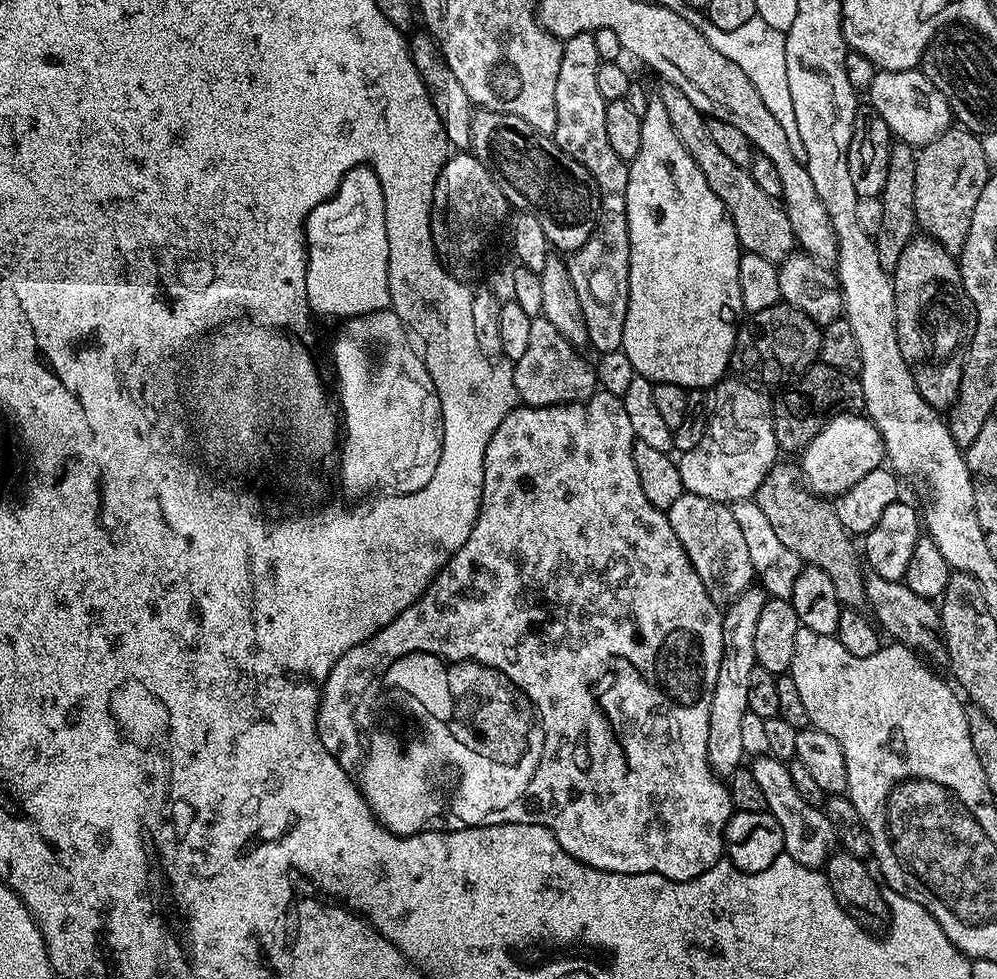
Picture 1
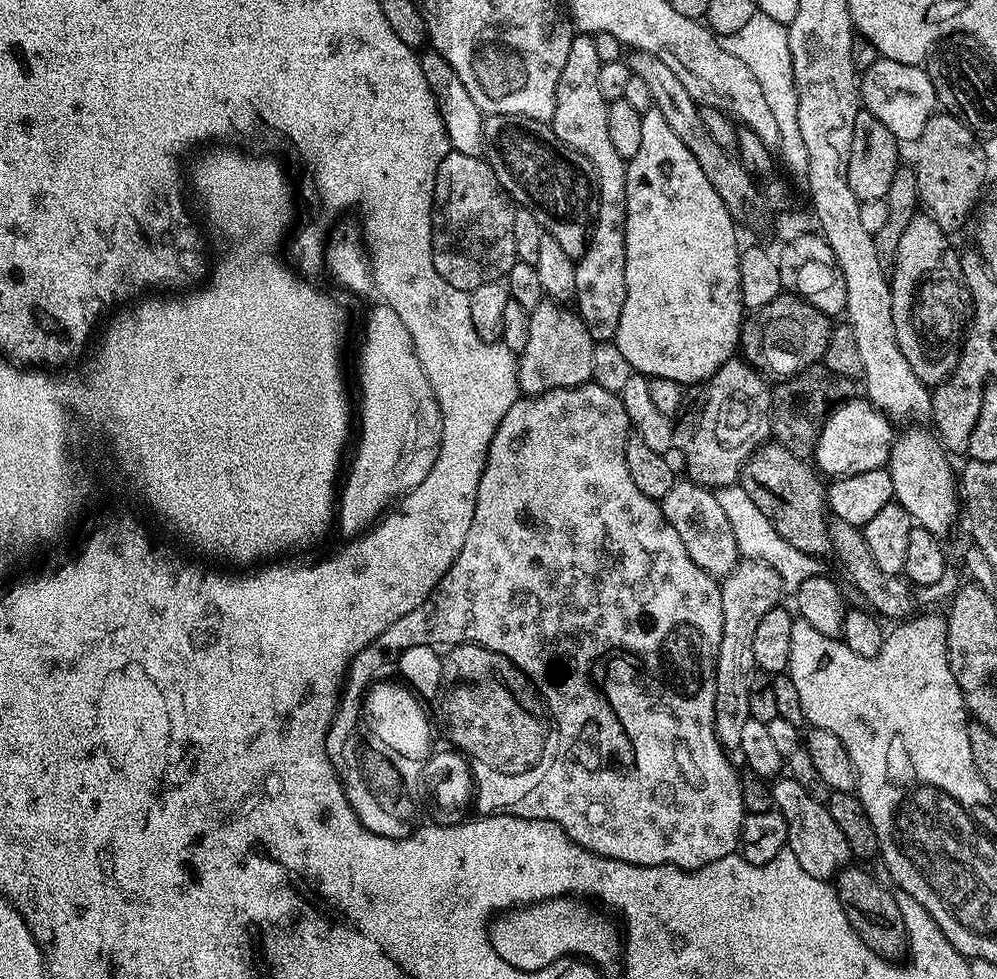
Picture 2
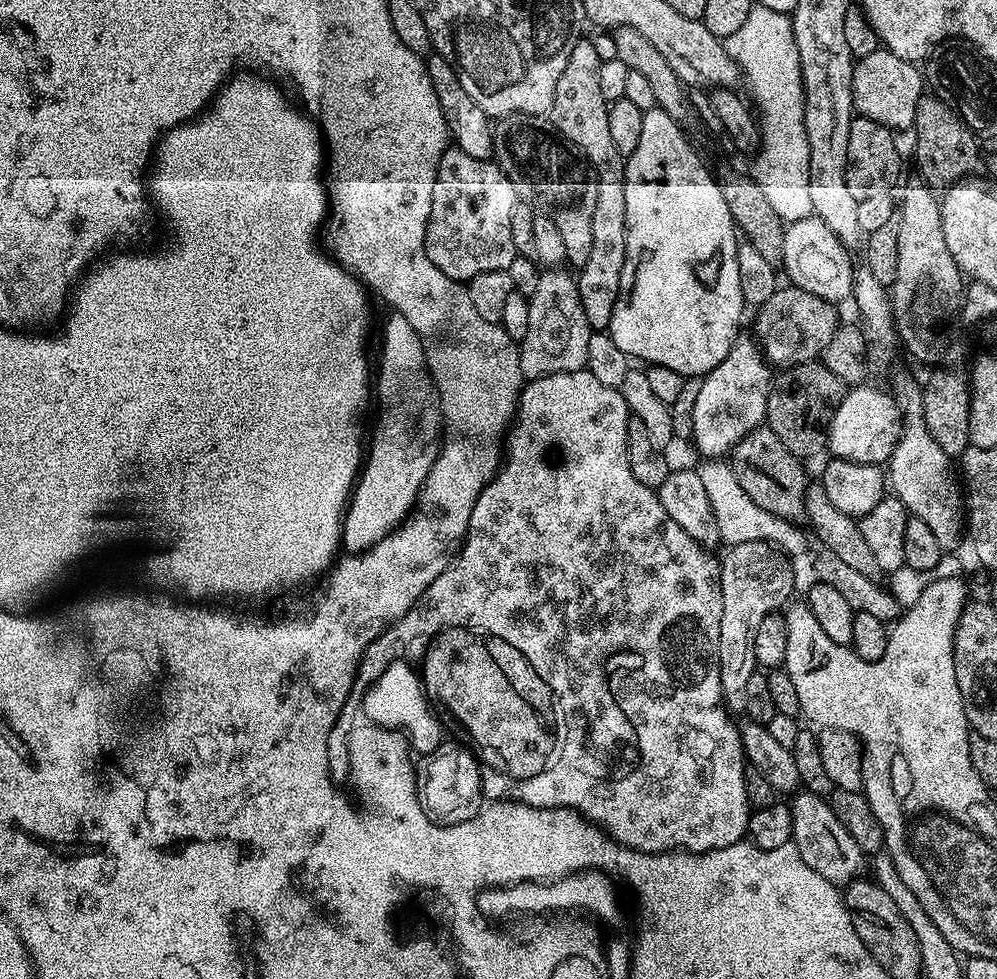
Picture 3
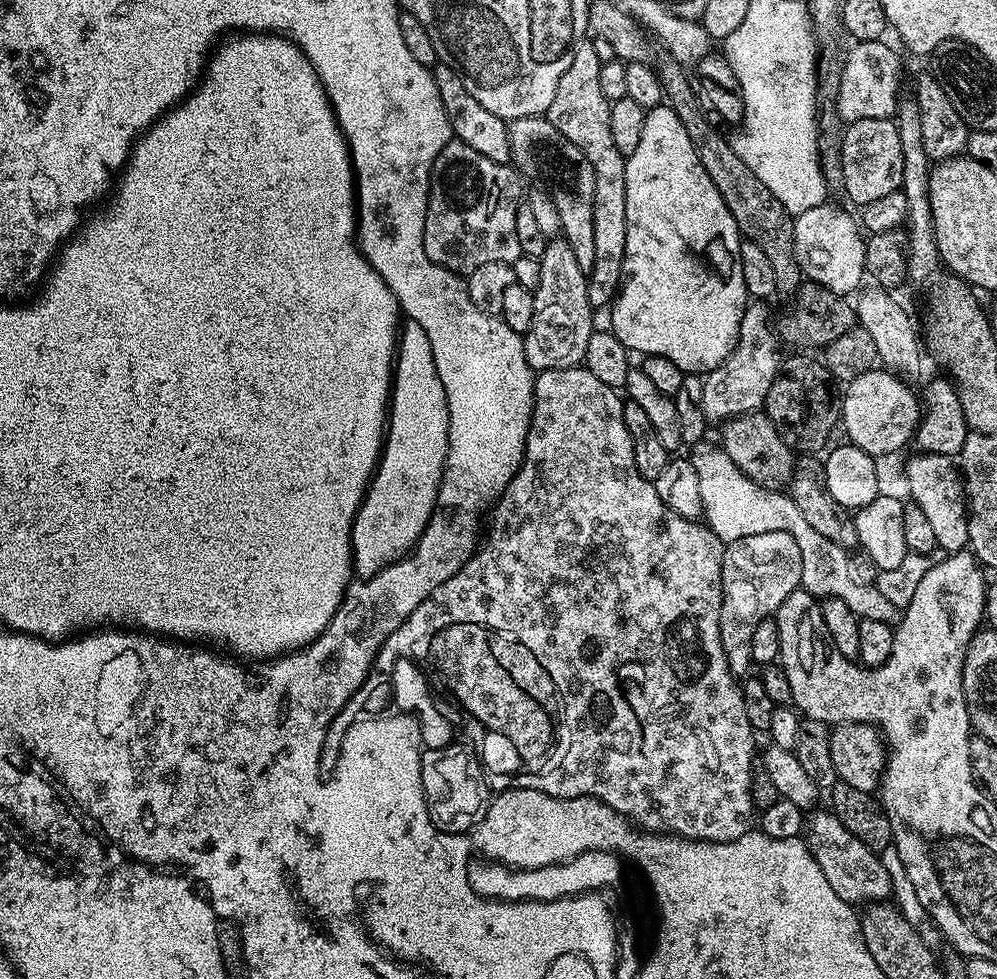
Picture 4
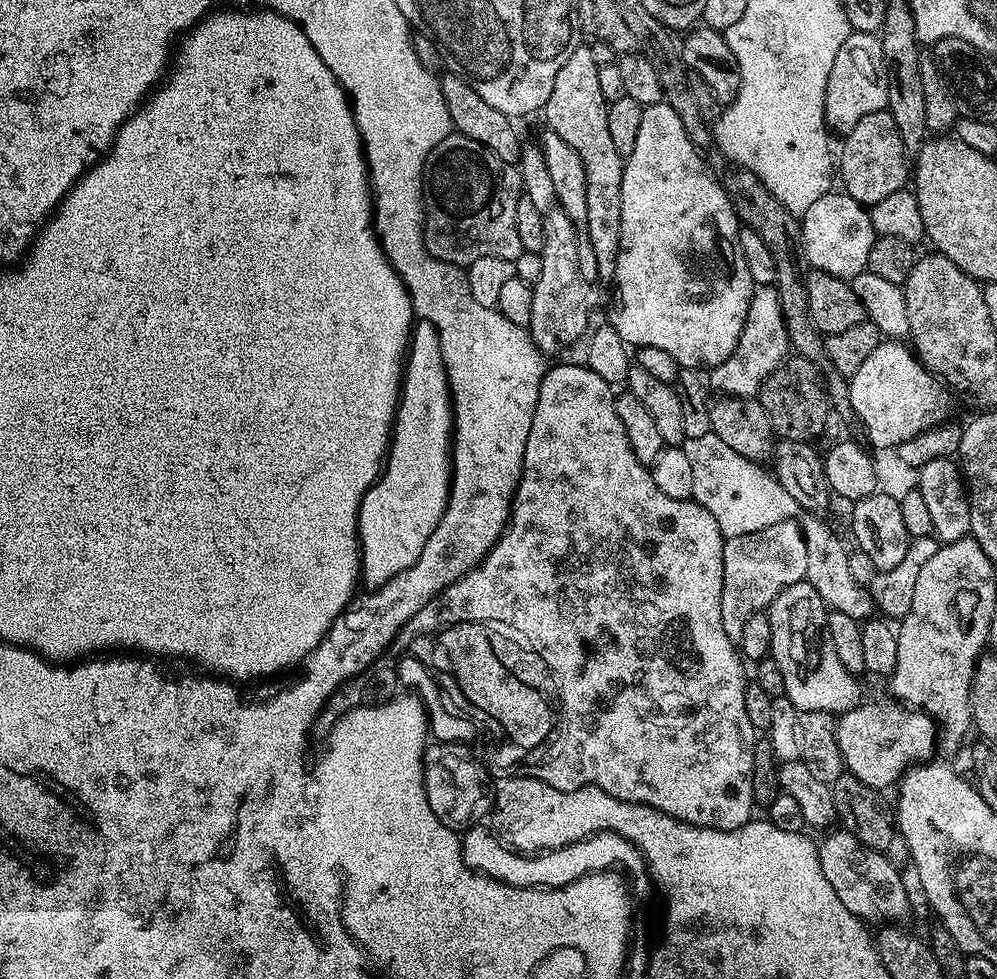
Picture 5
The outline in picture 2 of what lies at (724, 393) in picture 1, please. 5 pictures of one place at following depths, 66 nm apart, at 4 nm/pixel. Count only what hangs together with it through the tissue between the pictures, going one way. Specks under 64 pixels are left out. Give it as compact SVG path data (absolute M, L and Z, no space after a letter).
M733 358L725 362L712 375L712 379L707 381L706 387L708 397L702 410L702 418L698 422L698 434L694 434L694 442L690 442L683 456L684 464L688 467L687 479L715 490L737 483L744 471L744 463L772 436L772 388L769 381L743 358Z

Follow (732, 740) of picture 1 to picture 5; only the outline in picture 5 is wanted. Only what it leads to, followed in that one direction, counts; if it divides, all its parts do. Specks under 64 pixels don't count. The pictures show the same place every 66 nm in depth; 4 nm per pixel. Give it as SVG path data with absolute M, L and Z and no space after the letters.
M795 519L783 520L777 524L767 524L757 532L725 539L722 562L722 630L726 630L726 638L734 642L741 641L742 626L746 626L751 616L767 610L783 588L807 577L810 544L805 529L803 532L796 523Z

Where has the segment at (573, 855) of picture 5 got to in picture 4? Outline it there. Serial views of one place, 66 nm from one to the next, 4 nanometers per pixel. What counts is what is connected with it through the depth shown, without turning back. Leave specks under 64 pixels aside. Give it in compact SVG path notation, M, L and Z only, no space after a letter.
M586 851L566 863L546 867L514 869L491 860L471 859L467 866L467 878L471 888L479 896L488 899L522 901L560 900L582 892L607 890L611 883L624 876L621 857L608 851Z

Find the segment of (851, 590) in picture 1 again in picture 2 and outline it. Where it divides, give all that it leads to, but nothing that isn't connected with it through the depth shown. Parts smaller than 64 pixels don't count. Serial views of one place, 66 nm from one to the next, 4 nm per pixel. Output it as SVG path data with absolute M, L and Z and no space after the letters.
M765 442L744 463L742 487L746 494L750 494L750 502L754 502L754 506L766 514L766 518L772 521L778 534L782 534L790 546L802 550L807 556L824 558L832 547L828 533L830 513L826 507L826 488L823 483L820 485L821 477L810 464L808 469L808 464L807 459L795 456L786 450L786 446Z

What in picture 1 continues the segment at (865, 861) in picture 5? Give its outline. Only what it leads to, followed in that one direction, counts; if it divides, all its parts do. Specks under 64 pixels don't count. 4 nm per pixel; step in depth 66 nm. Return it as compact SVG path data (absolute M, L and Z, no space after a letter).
M767 754L757 756L750 767L754 778L758 778L758 786L762 786L762 794L766 794L767 811L778 818L778 826L782 826L784 835L784 852L794 862L807 868L823 869L824 863L837 847L834 826L830 826L830 818L817 805L806 802L802 794L798 794L798 786L794 786L788 764L775 760Z

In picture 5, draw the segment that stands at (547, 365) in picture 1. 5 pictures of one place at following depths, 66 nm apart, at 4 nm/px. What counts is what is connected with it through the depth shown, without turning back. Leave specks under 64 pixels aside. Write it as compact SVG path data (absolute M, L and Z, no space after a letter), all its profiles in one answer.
M554 206L544 217L544 241L542 250L539 252L542 258L542 274L538 277L538 282L532 285L534 294L534 314L530 314L528 328L536 349L542 354L548 352L560 352L567 344L572 344L580 335L583 337L589 331L588 324L588 292L586 281L582 274L578 274L578 238L576 237L576 227L563 207Z

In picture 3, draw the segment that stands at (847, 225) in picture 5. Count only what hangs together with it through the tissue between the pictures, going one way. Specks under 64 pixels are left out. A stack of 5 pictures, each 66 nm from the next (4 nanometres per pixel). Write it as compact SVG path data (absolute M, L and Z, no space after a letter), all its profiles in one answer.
M813 214L805 220L793 220L784 229L785 232L785 248L782 261L782 272L789 276L791 287L801 288L810 294L818 294L818 298L823 300L831 300L833 302L841 302L840 300L848 300L852 294L852 282L854 279L854 263L852 264L852 256L849 245L840 241L840 238L834 234L834 230L830 230L830 226L826 226L826 222L822 222L819 216Z

